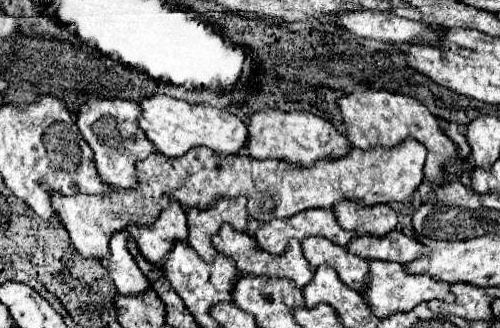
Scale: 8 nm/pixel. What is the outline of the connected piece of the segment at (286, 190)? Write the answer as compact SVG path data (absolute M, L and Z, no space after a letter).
M408 136L404 144L398 144L396 148L350 148L350 152L342 158L336 160L318 160L314 166L304 168L296 164L288 164L282 160L256 160L246 154L236 154L236 156L220 156L218 152L212 152L210 148L192 148L192 152L186 152L184 156L178 158L168 158L164 154L152 154L144 160L136 162L136 172L138 172L138 186L136 188L126 188L126 190L110 190L104 194L88 196L88 194L72 194L64 196L62 192L52 192L52 208L58 214L60 222L64 224L74 248L78 254L84 258L94 258L94 260L108 260L108 240L114 232L126 230L130 226L150 226L160 212L168 206L170 198L176 198L184 208L190 206L200 206L206 208L210 206L220 194L230 194L238 196L244 194L248 198L248 214L262 222L270 222L272 218L288 218L298 212L304 212L308 208L332 208L340 200L360 200L366 206L370 204L380 204L380 202L408 202L412 194L418 190L418 186L424 180L424 162L426 162L426 148Z

